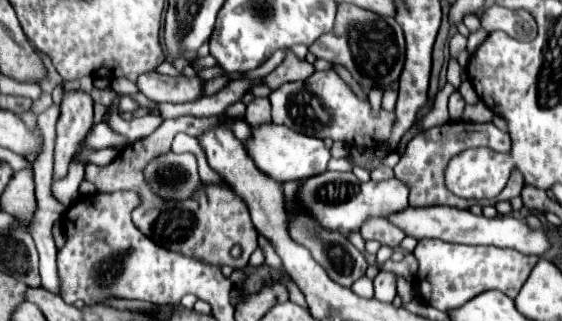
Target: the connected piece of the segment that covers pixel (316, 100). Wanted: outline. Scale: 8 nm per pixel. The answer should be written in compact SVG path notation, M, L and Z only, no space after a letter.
M314 72L304 82L288 82L276 88L270 96L272 104L272 122L284 124L294 132L302 132L306 136L314 138L332 138L342 140L350 146L376 146L380 140L384 140L390 134L390 128L394 124L394 112L380 110L378 116L372 116L370 104L362 102L354 96L354 92L346 86L346 82L334 72Z

